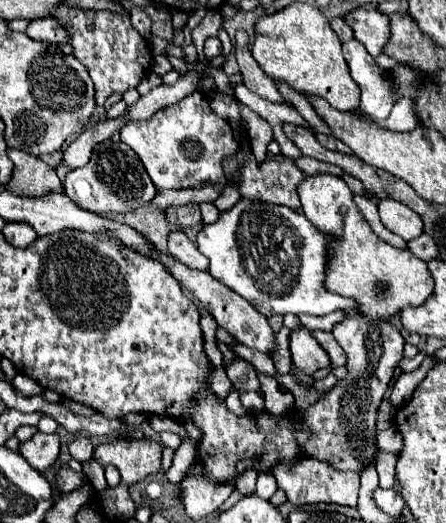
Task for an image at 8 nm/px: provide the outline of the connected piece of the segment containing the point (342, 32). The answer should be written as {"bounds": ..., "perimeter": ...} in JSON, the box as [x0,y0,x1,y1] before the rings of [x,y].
{"bounds":[331,16,353,42],"perimeter":[[[343,16],[333,18],[333,20],[331,20],[331,28],[333,28],[333,32],[337,34],[337,38],[339,38],[341,42],[347,42],[349,38],[353,38],[353,30],[351,30],[351,26],[345,22]]]}

